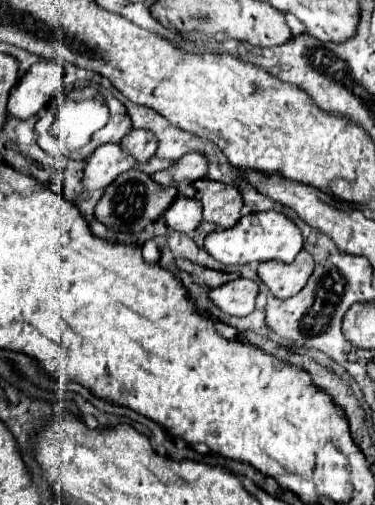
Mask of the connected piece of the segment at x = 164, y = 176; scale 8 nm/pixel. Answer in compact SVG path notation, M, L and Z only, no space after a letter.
M188 153L186 157L176 161L172 167L158 171L150 177L164 187L174 185L180 189L180 187L192 185L196 179L202 179L206 175L206 169L208 169L208 163L206 163L206 157L202 157L202 153Z

